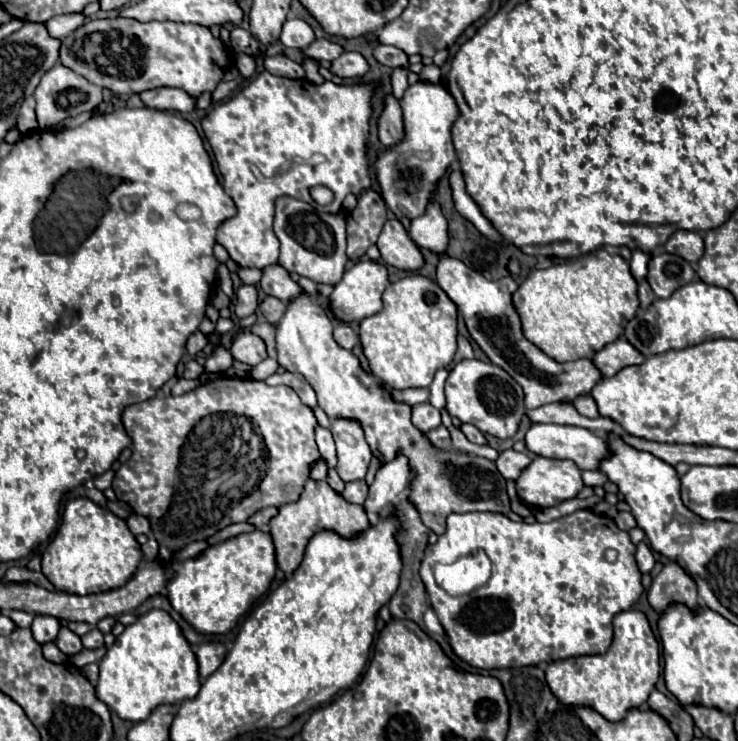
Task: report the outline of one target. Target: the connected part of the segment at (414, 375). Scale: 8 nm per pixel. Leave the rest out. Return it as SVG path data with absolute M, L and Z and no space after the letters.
M410 274L386 286L382 312L360 322L360 344L376 378L394 390L426 388L434 372L446 368L456 352L456 304L426 276Z

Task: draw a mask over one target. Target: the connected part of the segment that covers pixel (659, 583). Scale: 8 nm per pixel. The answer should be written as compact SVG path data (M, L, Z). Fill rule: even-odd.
M668 562L652 580L652 586L648 588L648 601L656 612L662 612L670 602L682 602L696 608L696 584L676 562Z

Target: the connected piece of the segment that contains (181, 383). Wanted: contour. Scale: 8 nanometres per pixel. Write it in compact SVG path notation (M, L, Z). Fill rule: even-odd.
M180 378L176 385L175 389L173 390L172 394L175 396L179 396L185 394L200 384L199 380L187 380L185 378Z

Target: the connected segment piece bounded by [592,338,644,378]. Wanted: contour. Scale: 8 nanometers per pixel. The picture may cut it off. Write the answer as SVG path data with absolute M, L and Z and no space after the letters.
M618 338L616 342L604 346L592 358L592 364L600 370L600 374L608 378L626 366L642 364L642 362L644 362L644 356L626 338Z

